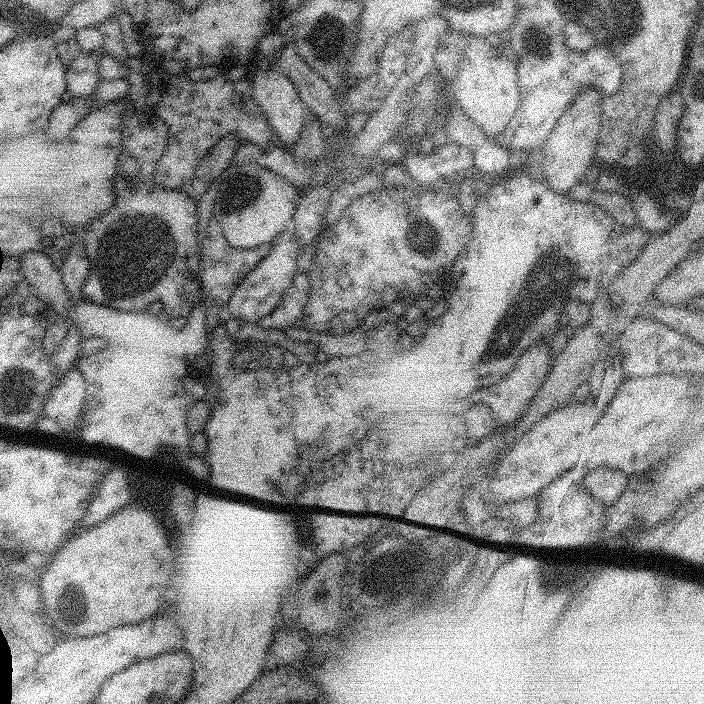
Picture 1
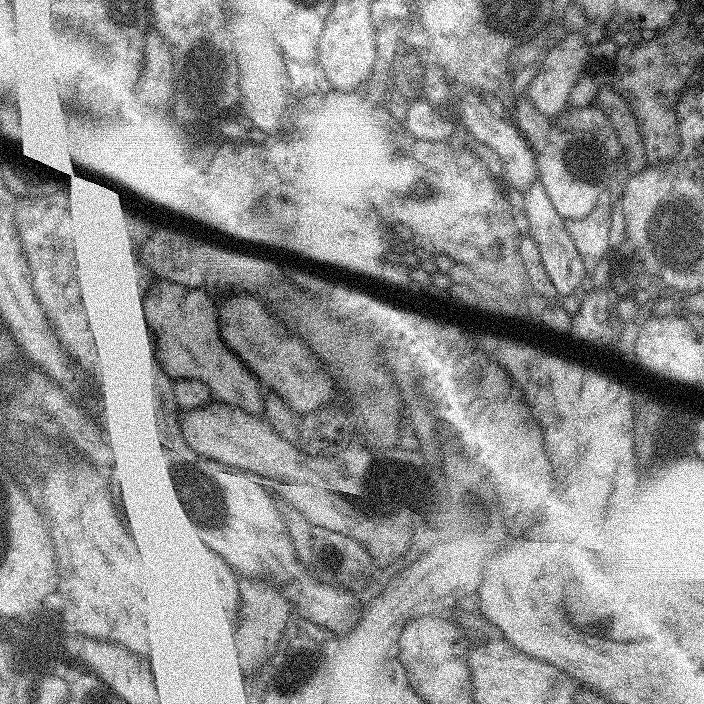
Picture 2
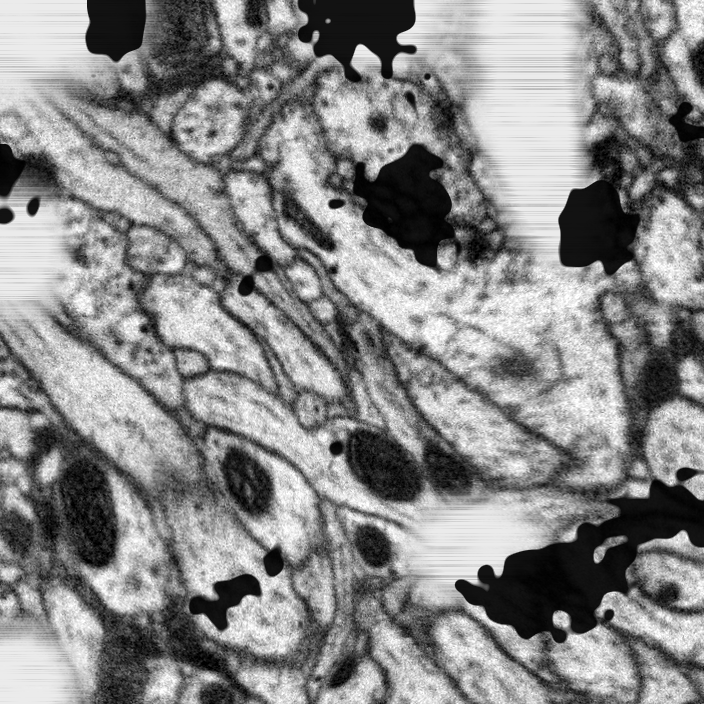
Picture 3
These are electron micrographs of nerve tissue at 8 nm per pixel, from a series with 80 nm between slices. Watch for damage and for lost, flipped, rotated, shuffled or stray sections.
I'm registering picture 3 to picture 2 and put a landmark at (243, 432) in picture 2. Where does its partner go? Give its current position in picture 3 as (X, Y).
(252, 400)

